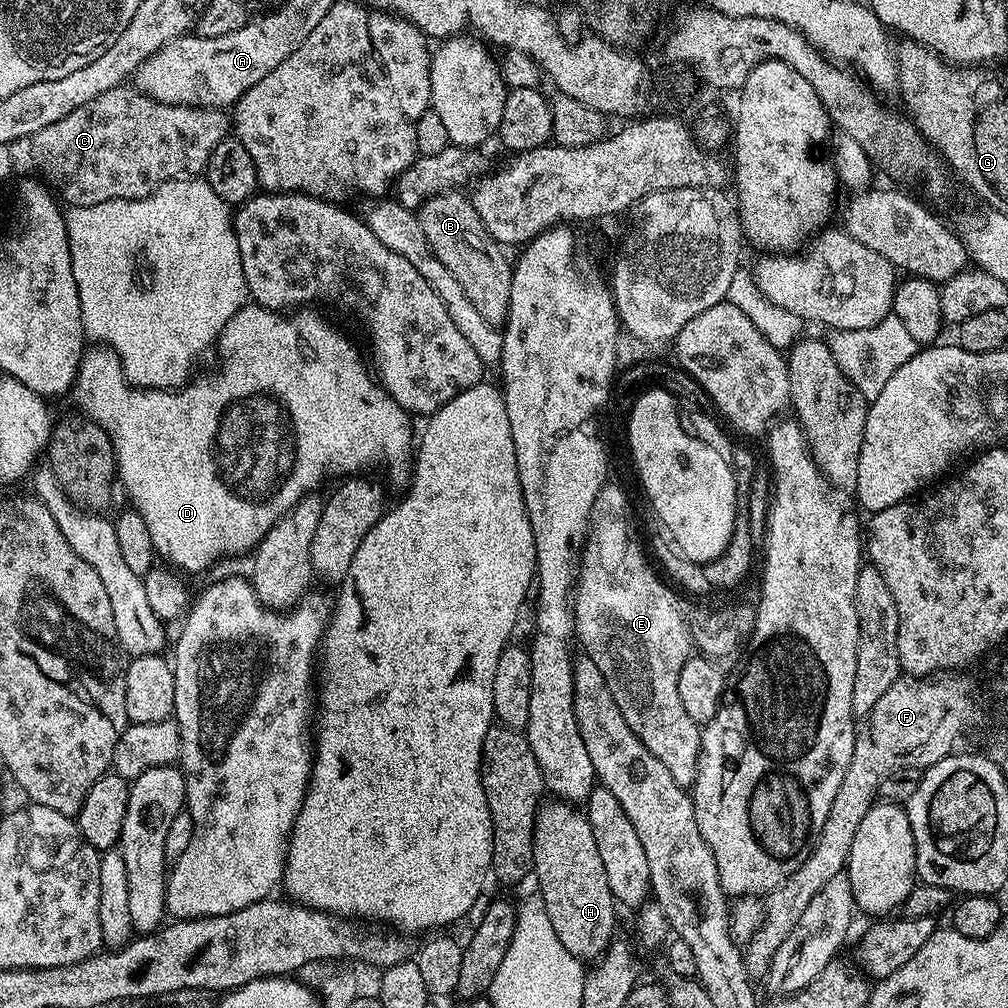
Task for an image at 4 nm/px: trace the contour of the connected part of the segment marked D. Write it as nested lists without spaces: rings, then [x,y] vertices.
[[[249,302],[240,308],[230,322],[222,330],[218,341],[220,348],[220,372],[212,372],[209,376],[197,375],[188,381],[183,388],[138,388],[129,384],[120,365],[120,357],[112,348],[92,346],[84,352],[80,359],[75,384],[70,389],[70,396],[76,399],[81,413],[90,416],[92,421],[112,439],[112,450],[116,453],[116,470],[119,483],[124,483],[128,496],[132,499],[131,507],[142,514],[142,522],[146,522],[148,541],[151,542],[157,557],[165,556],[167,563],[181,573],[204,572],[216,556],[236,556],[239,552],[251,553],[267,532],[279,522],[303,499],[315,493],[316,487],[327,476],[348,478],[353,474],[363,473],[363,468],[372,468],[375,464],[385,464],[392,476],[407,477],[410,465],[414,460],[414,432],[409,413],[394,402],[394,398],[383,388],[380,381],[370,371],[369,365],[360,357],[360,352],[339,332],[331,328],[312,310],[296,310],[284,315],[271,312],[269,308],[261,308],[255,302]]]

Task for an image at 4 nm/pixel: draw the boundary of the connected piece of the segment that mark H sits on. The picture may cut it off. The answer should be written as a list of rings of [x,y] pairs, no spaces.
[[[552,798],[541,803],[536,814],[534,830],[534,880],[540,883],[538,895],[546,906],[546,914],[550,914],[550,922],[554,925],[554,934],[558,934],[558,942],[574,954],[582,962],[595,962],[604,955],[612,945],[616,932],[616,899],[610,894],[610,882],[606,882],[606,866],[602,866],[602,857],[598,855],[598,842],[594,838],[594,830],[590,830],[590,822],[583,811],[580,812],[575,803]]]

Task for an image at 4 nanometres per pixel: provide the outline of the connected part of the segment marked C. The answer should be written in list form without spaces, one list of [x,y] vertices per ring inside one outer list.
[[[121,86],[114,90],[106,90],[106,94],[98,94],[98,98],[94,98],[90,102],[78,106],[78,110],[66,114],[66,118],[58,118],[58,122],[50,122],[50,126],[46,126],[32,135],[30,137],[32,142],[32,163],[35,171],[37,173],[40,171],[41,174],[39,173],[39,175],[54,189],[55,195],[65,205],[73,208],[98,206],[98,202],[110,202],[111,200],[141,200],[149,196],[155,188],[162,186],[166,182],[170,182],[171,180],[191,180],[199,177],[207,169],[208,163],[210,162],[210,154],[214,154],[214,146],[218,146],[218,142],[226,139],[230,132],[229,117],[223,115],[225,113],[219,108],[166,105],[156,101],[152,97],[148,97],[135,86]]]

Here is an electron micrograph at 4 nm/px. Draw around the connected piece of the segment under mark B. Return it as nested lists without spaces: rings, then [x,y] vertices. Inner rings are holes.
[[[460,190],[439,192],[419,208],[418,215],[422,234],[426,234],[426,242],[430,242],[430,250],[438,262],[458,278],[462,290],[466,290],[466,298],[470,298],[478,314],[482,314],[486,322],[503,325],[508,319],[513,261],[504,257],[505,249],[486,230],[471,199]]]

